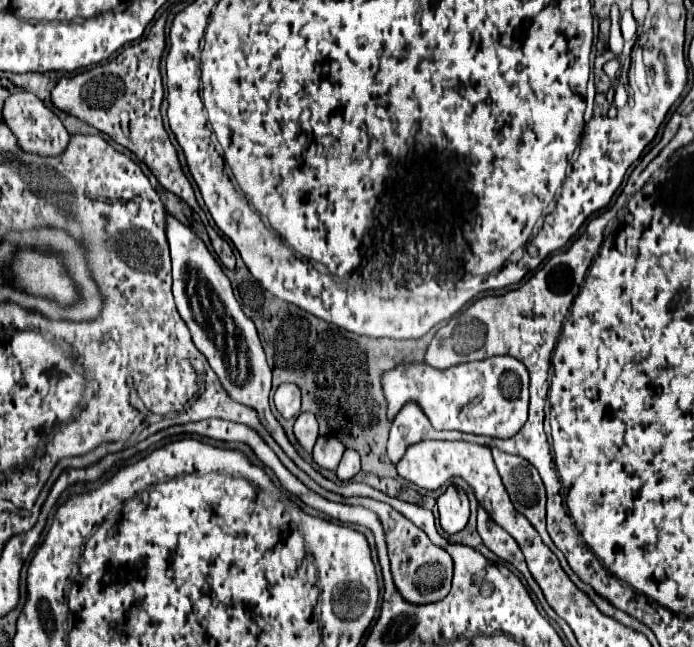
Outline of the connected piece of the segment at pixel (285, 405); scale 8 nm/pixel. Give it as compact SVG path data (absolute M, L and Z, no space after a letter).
M280 384L274 394L274 406L284 418L294 418L300 412L300 390L294 384Z

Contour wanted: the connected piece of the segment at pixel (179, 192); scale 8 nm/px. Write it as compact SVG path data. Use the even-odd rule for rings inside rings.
M168 11L163 13L154 22L154 26L150 28L146 38L142 38L140 42L136 42L132 46L126 46L110 62L98 64L86 72L72 76L72 78L64 76L52 90L52 102L56 108L60 108L72 116L78 116L80 120L84 120L90 126L98 128L100 132L108 134L120 146L134 152L136 158L150 168L150 172L158 178L158 182L166 190L172 190L176 196L186 200L190 204L190 208L196 210L204 218L204 224L206 224L206 230L208 230L208 236L210 236L216 256L220 258L220 262L226 268L232 270L234 262L236 262L234 252L228 246L228 242L224 238L220 238L218 232L206 222L204 210L198 206L192 186L190 186L188 178L182 174L178 154L168 138L168 132L162 126L160 104L162 104L164 90L162 90L162 78L160 78L158 64L160 64L162 50L166 46L165 26L168 14ZM184 188L188 188L188 190L184 190Z

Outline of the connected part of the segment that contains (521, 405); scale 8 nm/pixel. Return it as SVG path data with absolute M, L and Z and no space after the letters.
M510 356L466 362L448 370L434 370L426 364L408 364L386 372L382 380L388 400L388 418L394 418L406 402L414 400L434 428L460 430L490 438L510 438L524 426L528 418L529 382L526 366Z

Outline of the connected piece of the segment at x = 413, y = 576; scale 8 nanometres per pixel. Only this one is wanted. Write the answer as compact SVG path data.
M348 496L342 500L344 504L360 504L370 508L372 512L378 514L384 530L386 530L386 542L388 542L388 554L390 554L390 566L392 566L392 576L398 592L412 604L428 604L428 602L438 602L450 592L450 582L452 582L452 572L454 572L454 562L452 556L432 544L426 536L424 530L414 526L408 518L404 518L400 512L396 512L392 506L372 500L372 498L362 498L362 496Z

